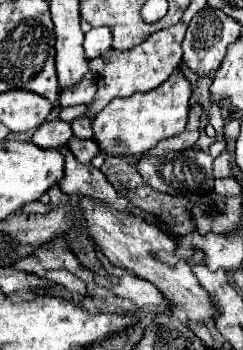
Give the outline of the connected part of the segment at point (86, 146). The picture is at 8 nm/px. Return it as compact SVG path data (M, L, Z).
M72 137L70 143L68 143L68 149L84 165L90 163L100 153L100 145L94 139L78 139L78 137Z

